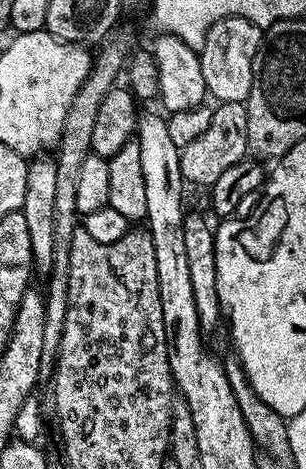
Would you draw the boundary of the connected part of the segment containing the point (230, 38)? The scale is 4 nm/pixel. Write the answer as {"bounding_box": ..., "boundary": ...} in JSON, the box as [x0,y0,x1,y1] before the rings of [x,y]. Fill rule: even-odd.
{"bounding_box":[200,17,263,102],"boundary":[[[225,17],[212,23],[200,50],[200,67],[204,71],[206,92],[215,97],[215,102],[246,102],[248,91],[252,91],[252,63],[263,40],[263,30],[243,17]]]}

